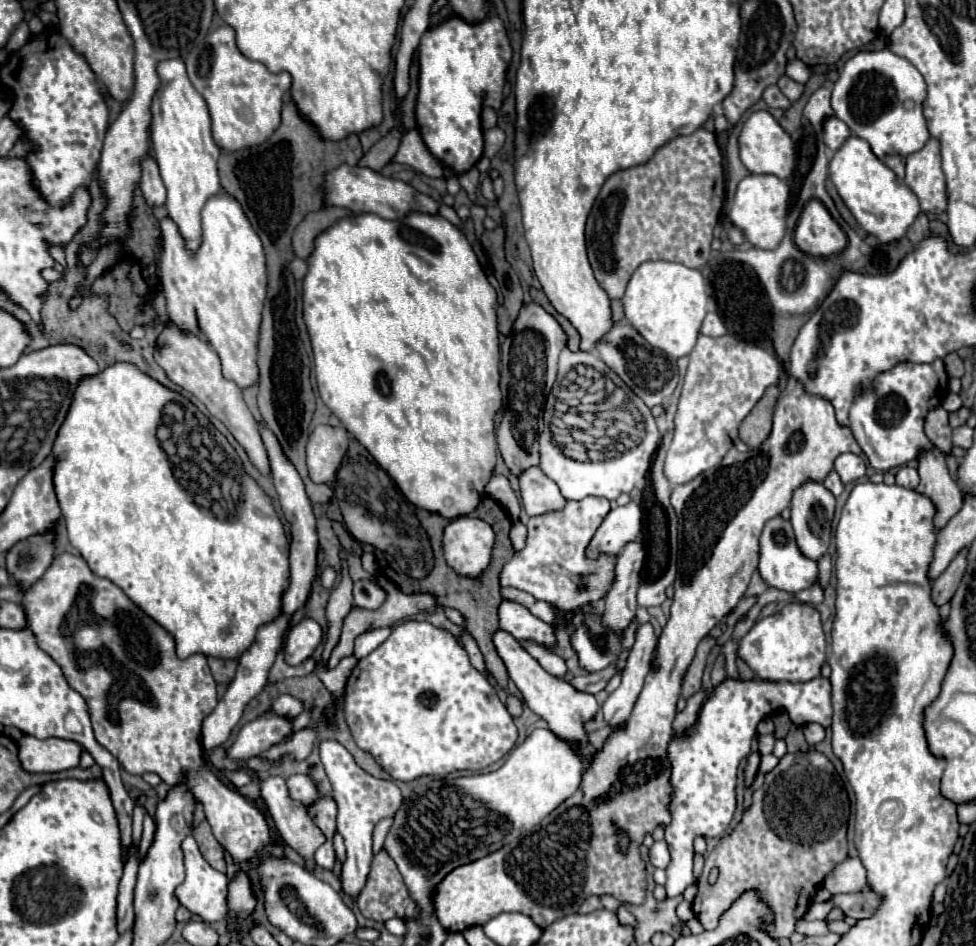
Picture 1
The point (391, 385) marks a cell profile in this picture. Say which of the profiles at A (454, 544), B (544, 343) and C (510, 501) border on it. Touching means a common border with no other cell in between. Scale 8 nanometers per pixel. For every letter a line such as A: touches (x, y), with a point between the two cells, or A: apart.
A: touches (460, 515)
B: touches (501, 397)
C: touches (486, 483)

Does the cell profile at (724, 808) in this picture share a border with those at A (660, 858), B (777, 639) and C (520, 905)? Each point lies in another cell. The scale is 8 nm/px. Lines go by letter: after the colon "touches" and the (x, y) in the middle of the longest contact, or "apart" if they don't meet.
A: touches (669, 852)
B: touches (785, 681)
C: touches (670, 782)

